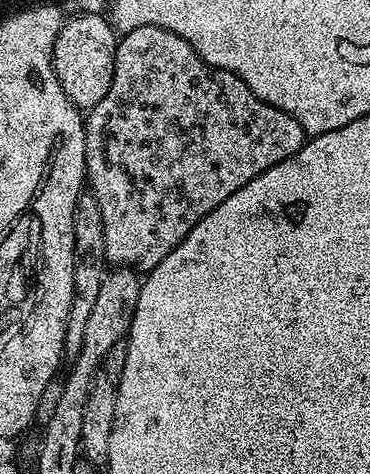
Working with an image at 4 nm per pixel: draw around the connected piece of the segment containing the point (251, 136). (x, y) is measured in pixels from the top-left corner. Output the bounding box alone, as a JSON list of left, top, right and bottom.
[85,27,306,273]

